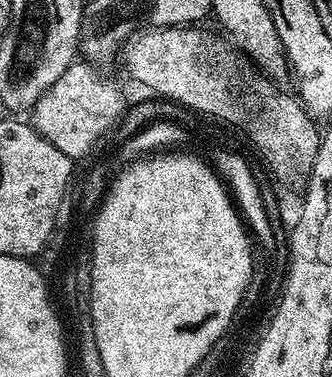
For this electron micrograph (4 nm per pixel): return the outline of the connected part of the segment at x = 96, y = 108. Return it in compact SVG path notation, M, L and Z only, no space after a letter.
M86 61L72 63L57 81L36 101L29 115L29 122L37 133L41 133L61 153L73 161L83 159L95 147L95 142L118 124L124 110L123 95L115 83L102 79L96 68Z

